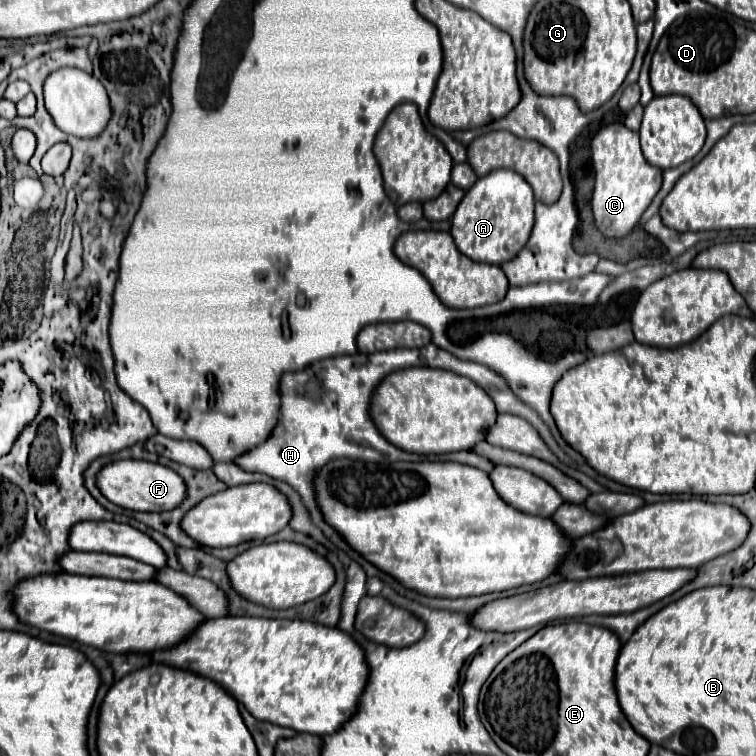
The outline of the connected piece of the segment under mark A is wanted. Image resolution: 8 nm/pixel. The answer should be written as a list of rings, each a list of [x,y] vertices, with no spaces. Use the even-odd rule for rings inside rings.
[[[499,168],[477,178],[477,182],[465,192],[451,218],[451,236],[459,252],[475,262],[503,264],[525,246],[533,228],[535,196],[531,186],[515,170]]]

